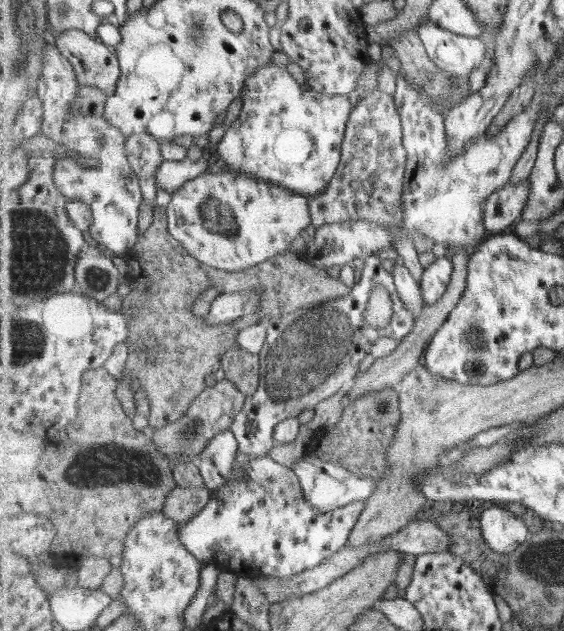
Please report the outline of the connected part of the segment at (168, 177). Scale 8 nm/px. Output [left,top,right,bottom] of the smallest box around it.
[156,152,212,196]

